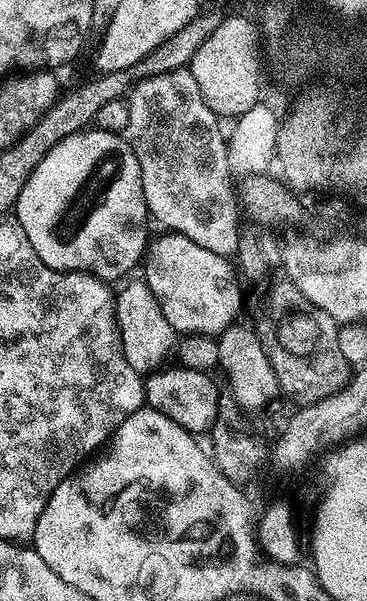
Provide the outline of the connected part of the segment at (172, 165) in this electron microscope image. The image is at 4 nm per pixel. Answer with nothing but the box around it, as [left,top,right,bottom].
[123,67,242,256]

